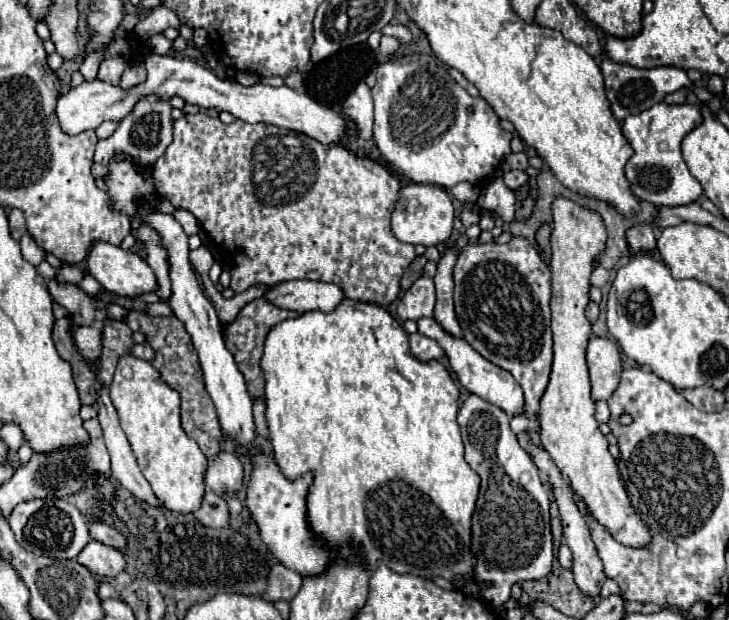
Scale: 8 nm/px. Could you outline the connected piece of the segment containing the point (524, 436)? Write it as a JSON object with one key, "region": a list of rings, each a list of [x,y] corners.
{"region":[[[520,433],[520,435],[518,435],[518,441],[520,441],[520,445],[530,453],[532,461],[536,463],[536,467],[548,477],[548,481],[550,481],[550,485],[552,485],[552,491],[554,491],[554,497],[556,497],[558,509],[560,509],[564,539],[566,539],[566,543],[568,543],[568,547],[570,547],[570,551],[572,551],[572,559],[574,559],[572,575],[574,575],[574,581],[576,581],[578,589],[580,589],[584,595],[592,597],[592,599],[600,597],[600,589],[602,589],[602,583],[606,581],[606,575],[604,575],[604,569],[602,569],[602,561],[600,561],[600,557],[598,557],[598,553],[596,553],[596,547],[594,547],[594,543],[592,543],[590,531],[588,531],[588,527],[586,527],[586,521],[584,521],[584,517],[580,515],[578,507],[576,507],[576,503],[574,503],[574,493],[572,493],[572,489],[564,483],[564,479],[562,479],[558,467],[554,465],[554,461],[550,459],[550,455],[548,455],[544,449],[532,445],[532,441],[528,439],[528,433]]]}

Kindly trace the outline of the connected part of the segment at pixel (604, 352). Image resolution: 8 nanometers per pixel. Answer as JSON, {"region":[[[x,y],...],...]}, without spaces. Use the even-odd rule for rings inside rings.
{"region":[[[592,337],[588,341],[588,369],[590,369],[590,383],[592,383],[592,399],[606,401],[618,387],[622,363],[620,351],[610,339]]]}

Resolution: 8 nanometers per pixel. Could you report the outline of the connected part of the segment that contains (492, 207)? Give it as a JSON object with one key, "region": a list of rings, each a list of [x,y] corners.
{"region":[[[501,177],[494,179],[478,197],[476,201],[482,209],[488,209],[492,213],[498,213],[506,223],[514,221],[516,211],[516,197],[514,193],[504,185]]]}

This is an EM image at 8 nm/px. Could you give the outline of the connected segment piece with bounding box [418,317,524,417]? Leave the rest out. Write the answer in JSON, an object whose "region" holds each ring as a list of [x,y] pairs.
{"region":[[[432,317],[430,319],[420,319],[418,321],[418,333],[438,341],[438,345],[446,351],[448,359],[450,359],[450,367],[456,371],[460,383],[470,391],[470,393],[476,393],[480,395],[482,399],[486,399],[488,403],[494,403],[496,407],[500,407],[502,411],[508,413],[508,417],[514,417],[514,415],[520,415],[522,409],[524,409],[524,393],[522,393],[522,387],[516,383],[516,379],[500,369],[498,365],[490,363],[488,359],[484,359],[478,351],[474,351],[464,339],[456,339],[452,335],[448,335]]]}

